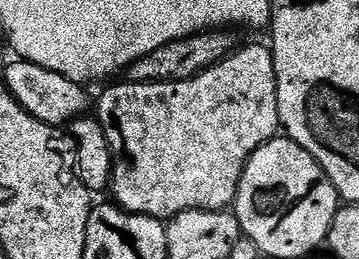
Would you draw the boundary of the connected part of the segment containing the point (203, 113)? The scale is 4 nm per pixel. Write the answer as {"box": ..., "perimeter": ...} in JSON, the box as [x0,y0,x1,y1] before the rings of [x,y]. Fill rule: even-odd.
{"box":[110,44,281,214],"perimeter":[[[253,44],[250,48],[244,46],[238,47],[232,55],[219,61],[210,68],[201,70],[195,76],[187,77],[183,80],[151,80],[145,83],[123,82],[118,88],[113,89],[110,98],[117,103],[117,116],[122,128],[122,132],[128,138],[127,154],[133,158],[133,169],[125,176],[125,184],[133,193],[129,200],[133,204],[138,204],[145,210],[157,210],[153,208],[162,208],[165,212],[176,214],[185,212],[188,208],[211,208],[214,206],[229,206],[237,196],[237,191],[241,188],[241,180],[246,179],[249,160],[253,152],[259,150],[269,140],[278,135],[277,127],[281,124],[281,92],[277,89],[277,64],[273,61],[273,52],[269,48],[264,48],[261,44]]]}

